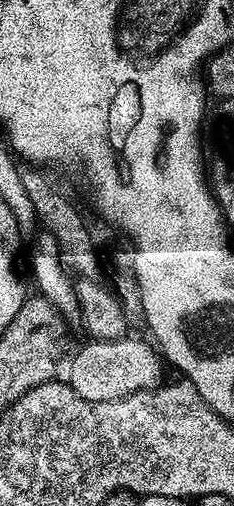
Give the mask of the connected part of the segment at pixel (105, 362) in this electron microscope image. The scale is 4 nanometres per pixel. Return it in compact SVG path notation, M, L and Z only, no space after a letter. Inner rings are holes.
M119 336L103 342L87 341L87 346L80 347L78 355L71 360L68 385L88 404L127 398L138 390L153 390L163 381L164 362L159 351L149 341L137 342L126 337Z

